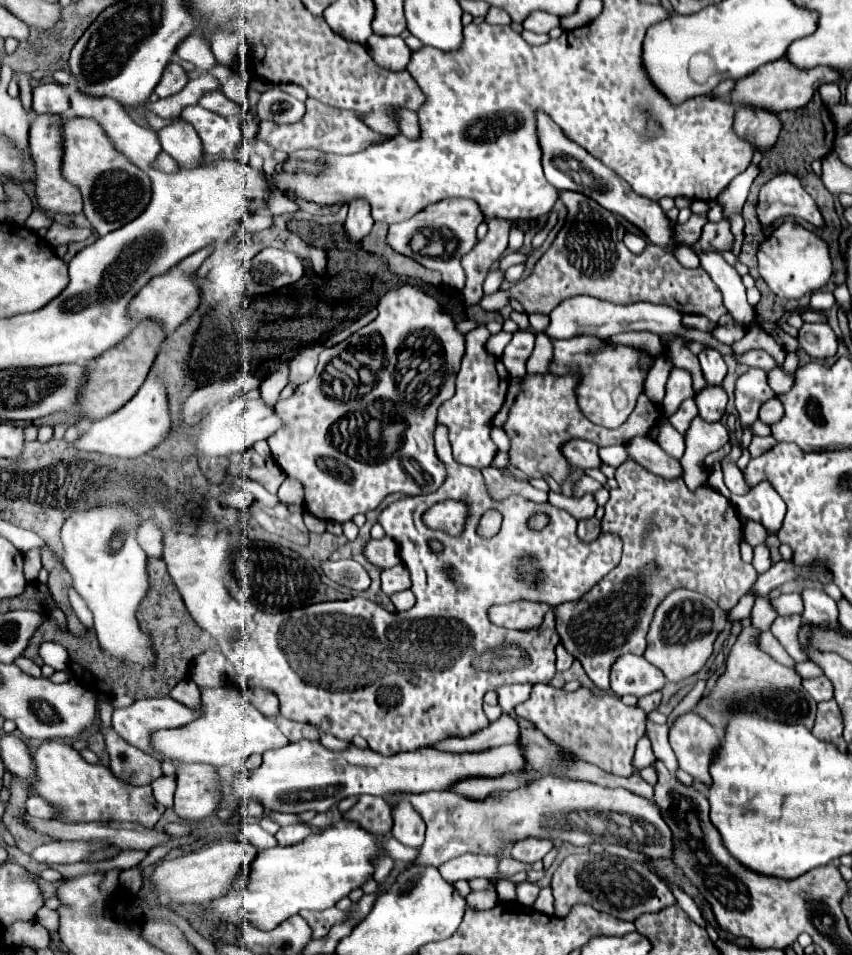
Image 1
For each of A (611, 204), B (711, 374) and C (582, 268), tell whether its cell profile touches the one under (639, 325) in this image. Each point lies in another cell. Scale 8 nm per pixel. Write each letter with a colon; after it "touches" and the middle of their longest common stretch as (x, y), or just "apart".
A: apart
B: touches (716, 350)
C: touches (643, 301)

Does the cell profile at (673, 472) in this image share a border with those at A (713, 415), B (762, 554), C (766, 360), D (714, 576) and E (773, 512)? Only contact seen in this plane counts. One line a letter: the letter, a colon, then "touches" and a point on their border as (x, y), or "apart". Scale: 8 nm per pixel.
A: apart
B: apart
C: apart
D: touches (654, 473)
E: apart

